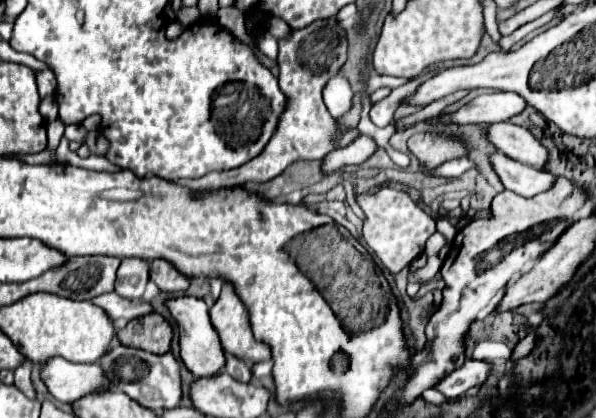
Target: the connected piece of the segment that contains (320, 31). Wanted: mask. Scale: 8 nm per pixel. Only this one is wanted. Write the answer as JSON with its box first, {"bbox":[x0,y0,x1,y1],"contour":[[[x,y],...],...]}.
{"bbox":[179,18,361,190],"contour":[[[323,18],[315,20],[313,24],[291,30],[287,38],[277,40],[279,42],[279,88],[287,96],[287,106],[283,114],[279,116],[277,130],[265,150],[249,160],[247,164],[223,170],[223,172],[209,172],[203,178],[197,180],[179,180],[179,184],[185,184],[193,190],[217,190],[223,186],[243,186],[245,182],[267,182],[281,174],[291,162],[295,160],[321,160],[329,152],[343,148],[345,144],[351,144],[361,132],[357,128],[345,128],[341,130],[339,122],[327,112],[323,104],[323,88],[325,84],[335,76],[335,72],[345,64],[347,50],[345,50],[345,30],[339,28],[339,22],[335,18]]]}

